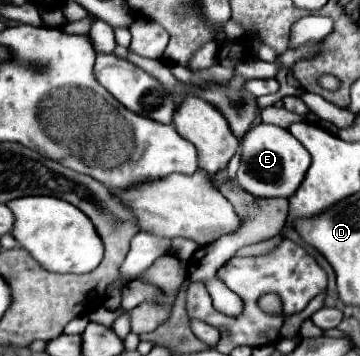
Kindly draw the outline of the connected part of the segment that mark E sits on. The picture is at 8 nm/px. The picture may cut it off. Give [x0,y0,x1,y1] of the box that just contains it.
[237,124,309,198]

